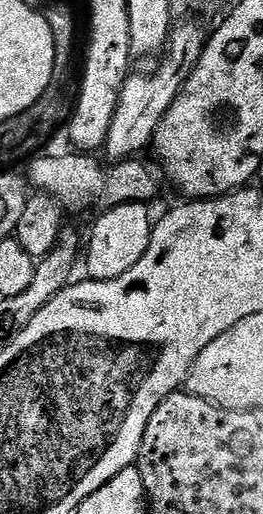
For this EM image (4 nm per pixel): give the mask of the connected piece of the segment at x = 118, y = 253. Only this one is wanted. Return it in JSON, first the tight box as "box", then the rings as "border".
{"box":[82,201,154,281],"border":[[[131,201],[113,209],[105,209],[92,225],[92,234],[86,237],[86,252],[82,257],[82,265],[88,268],[87,276],[93,281],[109,281],[118,279],[118,275],[126,275],[142,255],[146,255],[146,247],[150,247],[154,217],[148,214],[149,206],[143,201]]]}

